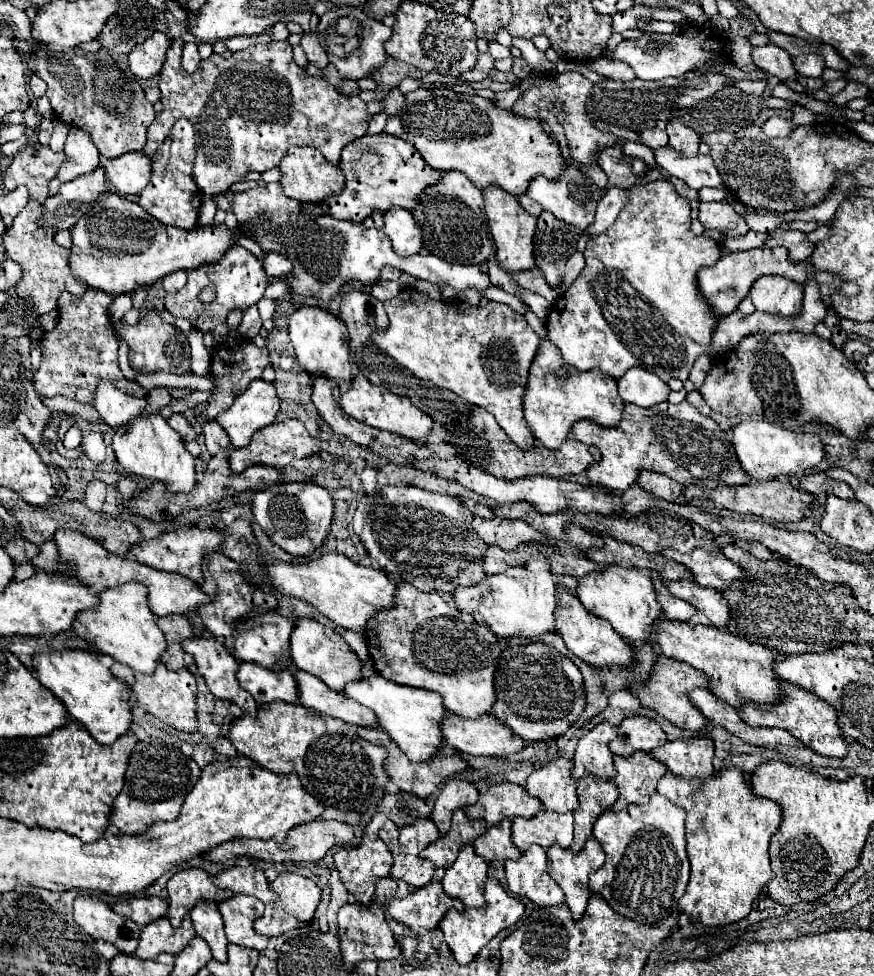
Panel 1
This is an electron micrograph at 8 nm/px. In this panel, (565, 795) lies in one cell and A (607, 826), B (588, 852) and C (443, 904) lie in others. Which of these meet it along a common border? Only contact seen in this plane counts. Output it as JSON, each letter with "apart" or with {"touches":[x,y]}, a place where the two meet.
{"A":"apart","B":"apart","C":"apart"}

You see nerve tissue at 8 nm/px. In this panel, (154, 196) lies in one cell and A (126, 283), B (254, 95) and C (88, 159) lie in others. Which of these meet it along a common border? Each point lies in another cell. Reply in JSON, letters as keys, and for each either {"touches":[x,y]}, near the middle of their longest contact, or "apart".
{"A":{"touches":[164,222]},"B":{"touches":[195,148]},"C":"apart"}

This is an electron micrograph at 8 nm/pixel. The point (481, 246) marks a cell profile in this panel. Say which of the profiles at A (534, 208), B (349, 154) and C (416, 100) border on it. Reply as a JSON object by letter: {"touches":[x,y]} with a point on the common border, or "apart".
{"A":"apart","B":{"touches":[424,188]},"C":{"touches":[465,176]}}

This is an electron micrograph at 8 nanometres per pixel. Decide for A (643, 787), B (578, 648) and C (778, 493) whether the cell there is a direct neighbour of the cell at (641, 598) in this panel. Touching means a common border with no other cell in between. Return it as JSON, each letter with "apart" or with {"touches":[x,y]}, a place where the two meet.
{"A":"apart","B":{"touches":[602,618]},"C":"apart"}

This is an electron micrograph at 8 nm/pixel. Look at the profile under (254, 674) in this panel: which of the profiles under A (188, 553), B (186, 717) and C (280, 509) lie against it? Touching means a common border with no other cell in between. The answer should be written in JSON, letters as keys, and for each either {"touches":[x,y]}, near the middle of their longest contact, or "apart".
{"A":"apart","B":"apart","C":"apart"}

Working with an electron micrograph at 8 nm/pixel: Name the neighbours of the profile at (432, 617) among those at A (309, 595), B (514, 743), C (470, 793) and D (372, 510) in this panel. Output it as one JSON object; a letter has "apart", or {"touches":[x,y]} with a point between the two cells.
{"A":{"touches":[383,608]},"B":{"touches":[465,717]},"C":"apart","D":{"touches":[417,587]}}

